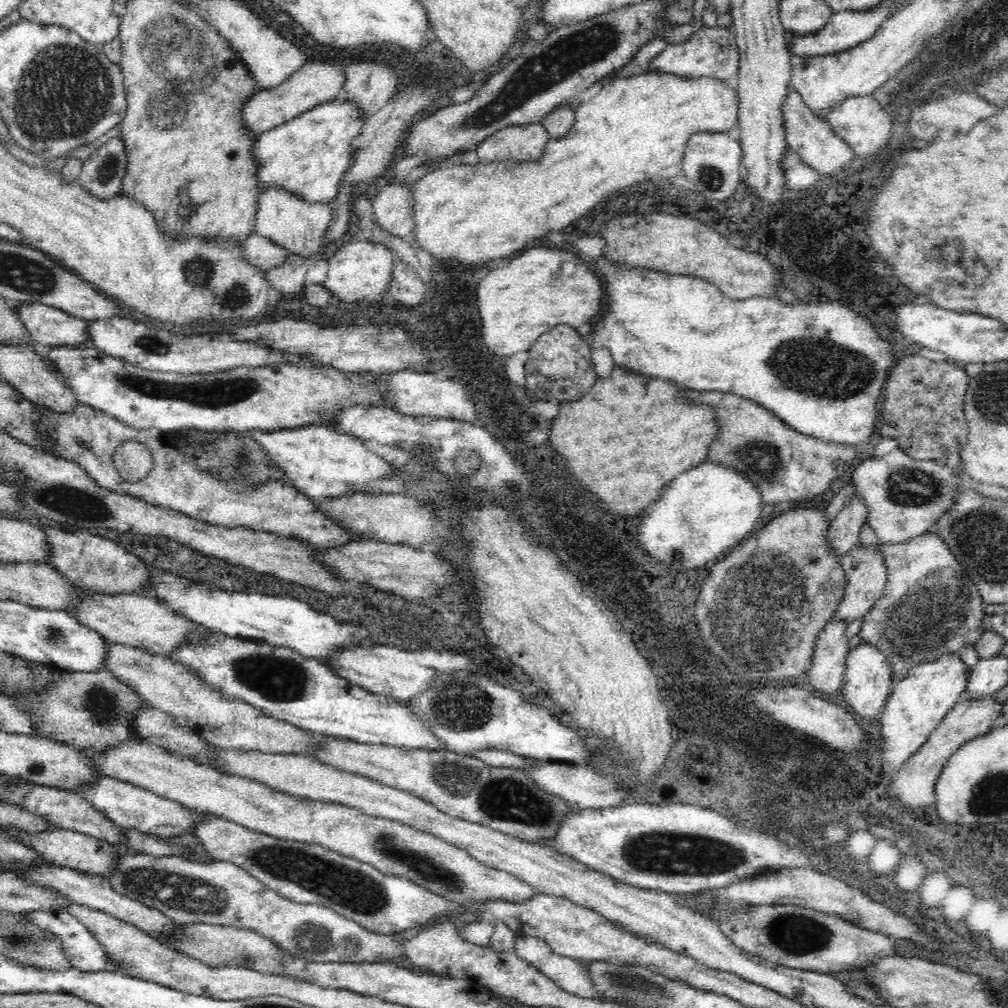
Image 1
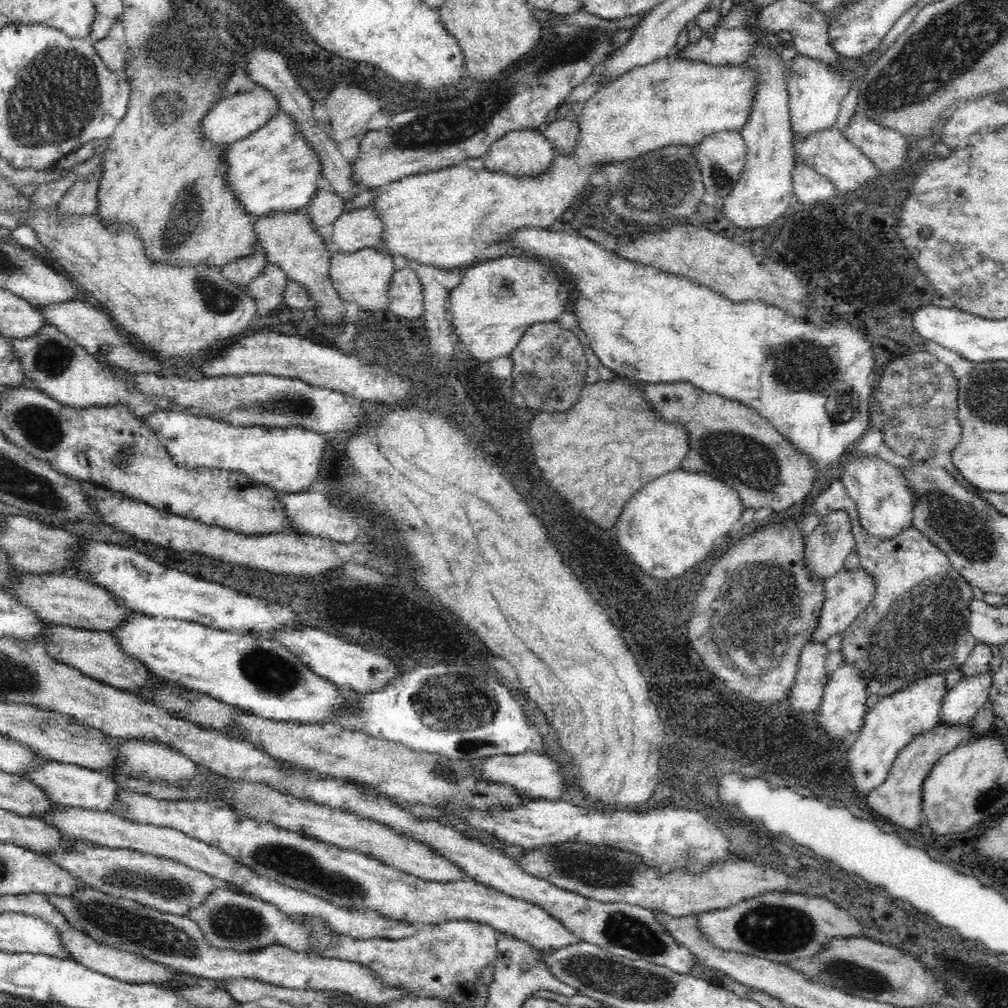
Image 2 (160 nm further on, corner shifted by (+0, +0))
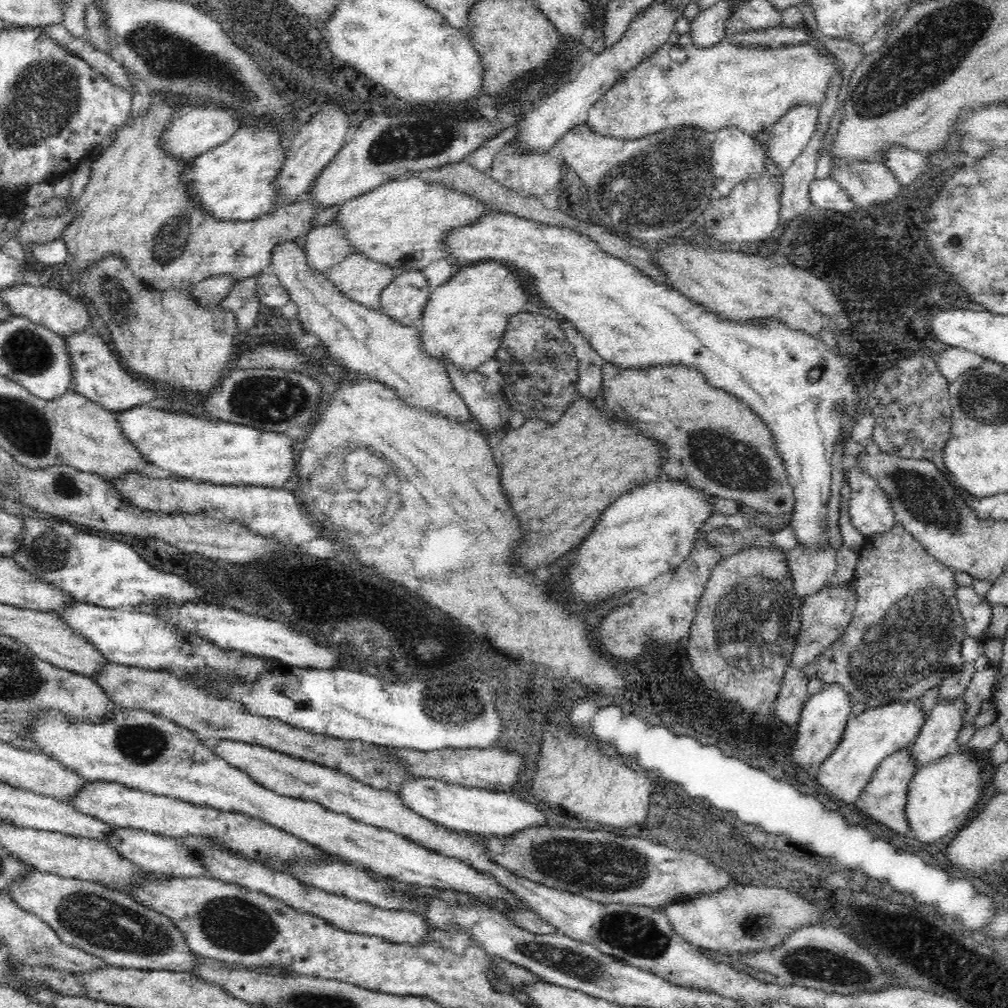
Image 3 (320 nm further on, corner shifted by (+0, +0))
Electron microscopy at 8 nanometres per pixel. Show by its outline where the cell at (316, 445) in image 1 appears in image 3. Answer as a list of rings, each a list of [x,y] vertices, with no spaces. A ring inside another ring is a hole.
[[[132,407],[116,412],[116,421],[150,464],[176,477],[214,485],[238,484],[282,488],[295,469],[294,450],[298,441],[280,433],[234,423],[215,423],[184,412],[172,413],[161,407]]]

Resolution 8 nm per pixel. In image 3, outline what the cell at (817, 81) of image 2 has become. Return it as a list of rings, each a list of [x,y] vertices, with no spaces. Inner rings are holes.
[[[800,106],[792,108],[778,122],[775,122],[765,132],[765,139],[761,142],[765,149],[765,157],[784,172],[800,156],[800,153],[809,145],[810,139],[817,129],[816,121],[819,120],[819,108]]]

